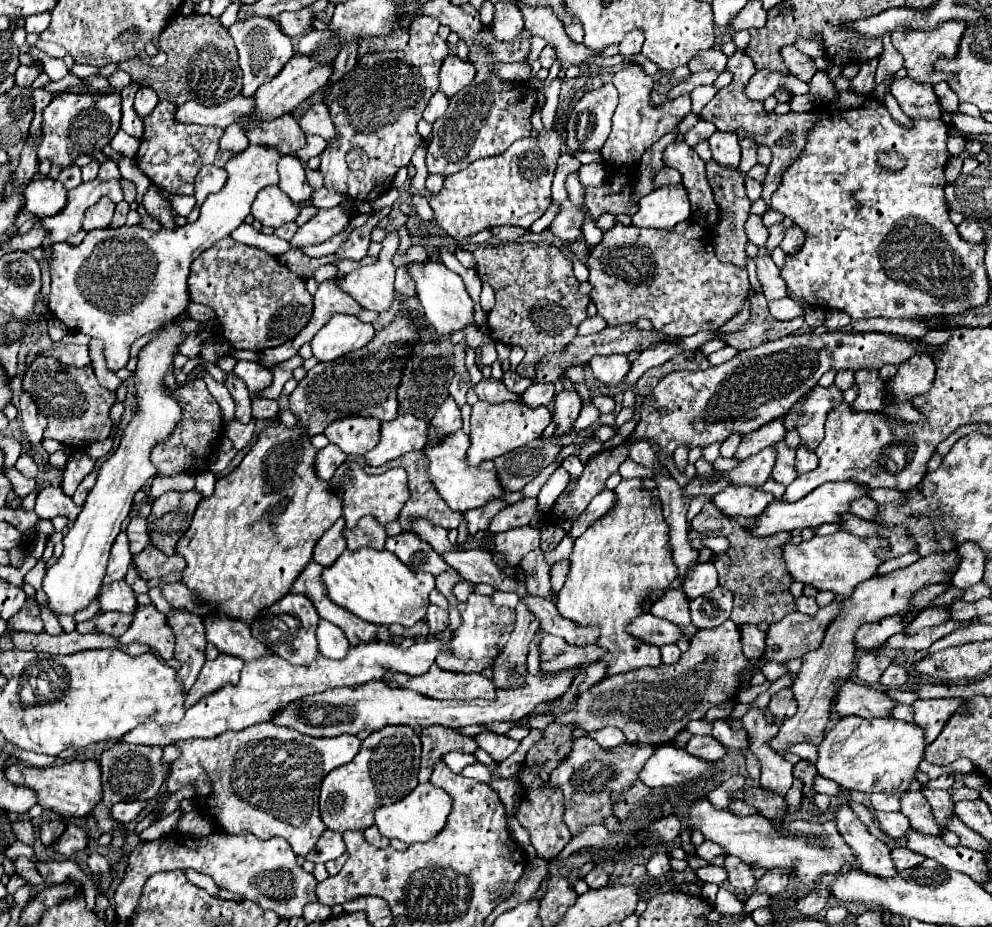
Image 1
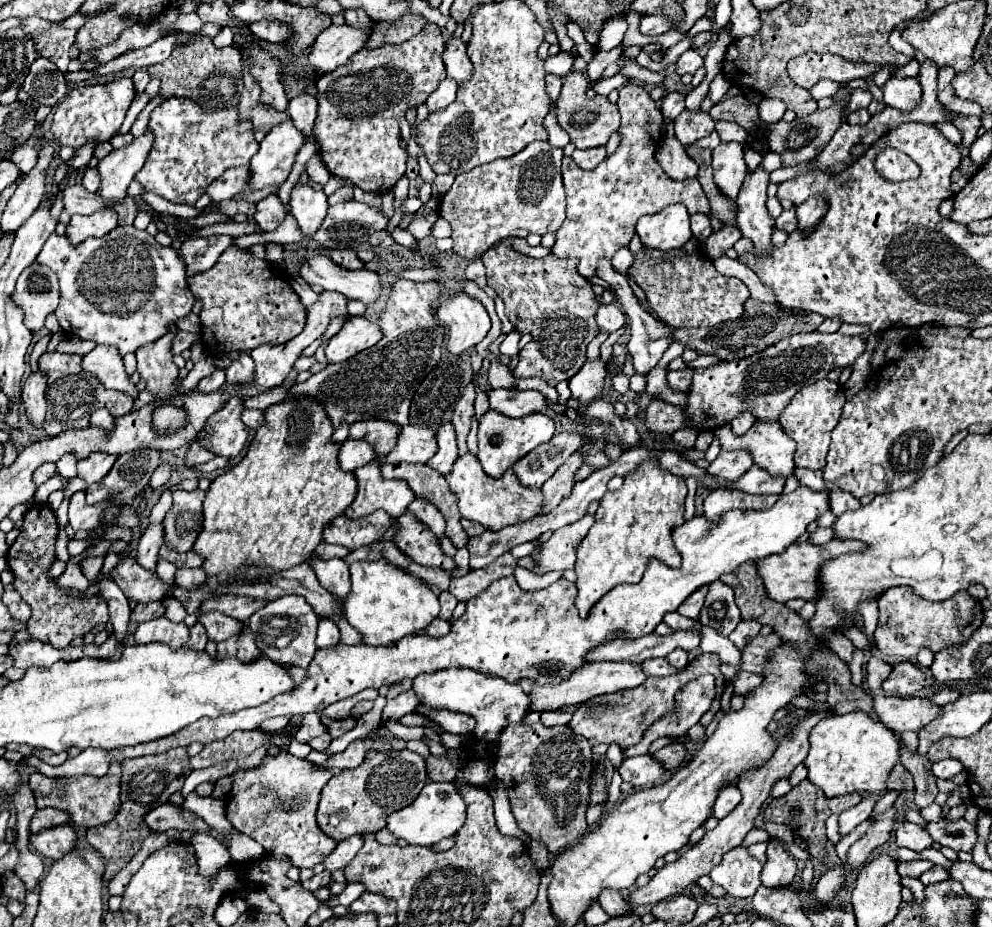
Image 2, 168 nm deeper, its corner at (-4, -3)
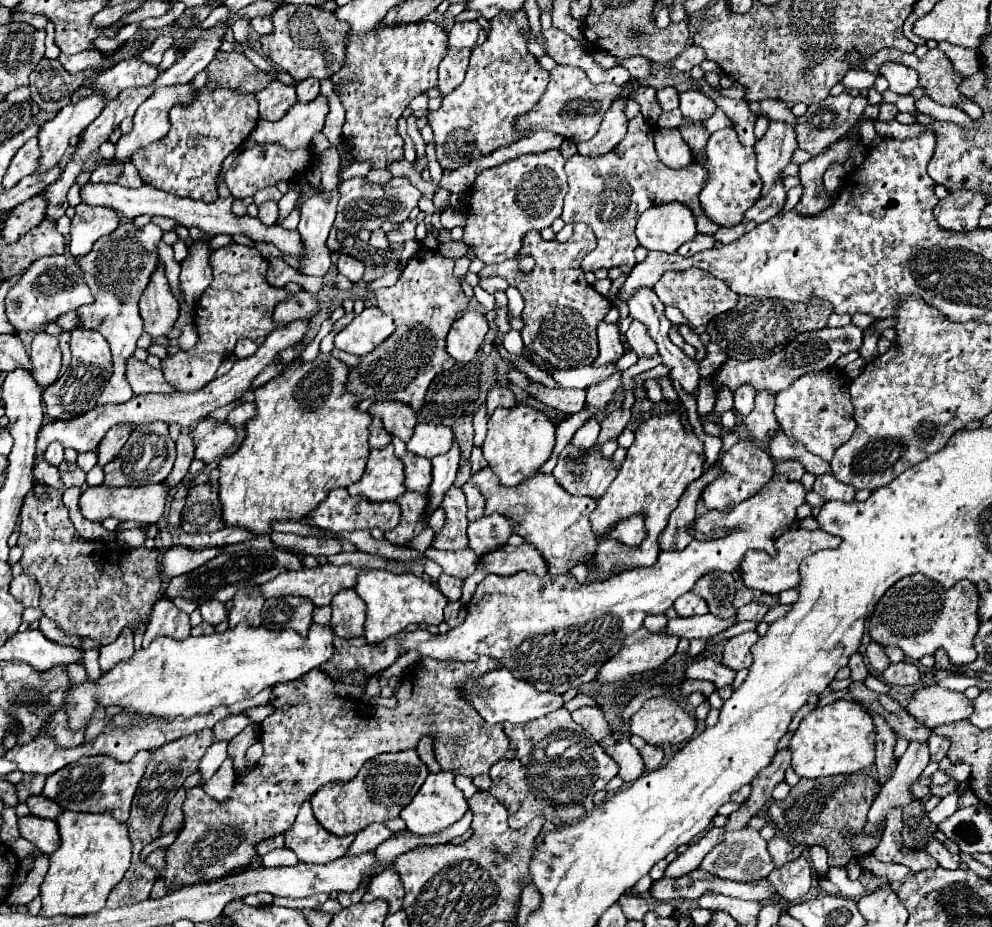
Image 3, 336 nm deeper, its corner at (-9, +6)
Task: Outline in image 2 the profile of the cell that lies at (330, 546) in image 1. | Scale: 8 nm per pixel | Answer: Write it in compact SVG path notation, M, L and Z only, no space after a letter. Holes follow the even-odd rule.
M312 557L310 565L312 565L312 569L314 569L314 573L324 589L338 595L340 599L344 599L348 595L350 573L348 573L348 565L344 559L340 559L340 557L334 557L334 559Z

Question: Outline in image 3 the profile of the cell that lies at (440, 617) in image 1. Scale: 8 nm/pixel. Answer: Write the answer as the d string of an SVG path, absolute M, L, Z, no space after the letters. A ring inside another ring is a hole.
M441 574L439 576L439 582L437 582L437 588L451 600L459 600L461 598L461 586L463 586L463 580L461 578L455 578L455 576L447 576L447 574Z

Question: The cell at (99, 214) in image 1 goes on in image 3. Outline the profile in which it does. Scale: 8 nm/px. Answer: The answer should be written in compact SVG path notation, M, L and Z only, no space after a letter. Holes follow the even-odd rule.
M79 204L75 208L75 218L71 220L71 248L75 258L91 252L91 246L101 238L111 234L119 224L119 216L109 206L87 206Z

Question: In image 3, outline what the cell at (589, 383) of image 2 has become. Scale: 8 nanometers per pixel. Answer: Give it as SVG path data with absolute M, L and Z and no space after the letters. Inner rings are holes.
M599 322L597 326L597 338L599 338L599 358L593 362L593 366L603 366L607 362L617 362L619 356L625 352L621 350L621 340L619 340L619 324L609 324L609 322Z

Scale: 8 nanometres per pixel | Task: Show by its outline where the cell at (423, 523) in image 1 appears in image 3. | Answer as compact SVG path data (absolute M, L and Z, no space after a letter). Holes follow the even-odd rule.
M393 438L393 446L395 446L395 456L405 466L407 490L415 490L415 492L421 492L427 496L429 484L431 484L431 460L411 454L399 438Z

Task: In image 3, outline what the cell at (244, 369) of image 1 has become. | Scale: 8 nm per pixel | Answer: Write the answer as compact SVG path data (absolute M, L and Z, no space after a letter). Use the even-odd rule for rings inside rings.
M241 338L237 344L235 344L235 356L237 358L247 358L251 354L255 354L257 350L257 344L253 340L247 340L247 338Z

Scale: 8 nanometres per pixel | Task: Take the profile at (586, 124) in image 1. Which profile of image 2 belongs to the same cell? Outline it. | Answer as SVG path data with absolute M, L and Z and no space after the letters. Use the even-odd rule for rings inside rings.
M572 71L564 77L564 87L560 93L560 99L556 101L558 107L558 123L562 129L568 131L570 141L576 145L576 149L590 149L590 147L600 147L606 145L610 135L616 133L616 129L620 127L620 113L618 107L614 103L608 101L608 97L594 97L588 99L586 97L586 77L580 71Z

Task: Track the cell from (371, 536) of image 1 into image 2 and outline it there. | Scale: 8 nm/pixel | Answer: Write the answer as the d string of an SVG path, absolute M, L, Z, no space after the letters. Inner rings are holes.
M374 511L372 515L352 521L346 515L336 517L324 531L324 541L334 545L344 545L350 551L380 541L392 519L384 511Z

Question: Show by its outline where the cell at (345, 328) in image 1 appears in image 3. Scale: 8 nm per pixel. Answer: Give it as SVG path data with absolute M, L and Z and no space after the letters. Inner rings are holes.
M371 306L355 316L353 322L335 336L335 348L347 354L363 356L383 344L393 334L393 330L393 318Z

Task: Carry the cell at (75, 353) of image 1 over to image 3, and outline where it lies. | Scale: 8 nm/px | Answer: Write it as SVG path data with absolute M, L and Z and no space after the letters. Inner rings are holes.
M129 358L127 362L127 380L133 388L133 392L149 394L149 392L175 392L175 386L171 386L159 368L151 368L147 362L141 362L137 358Z

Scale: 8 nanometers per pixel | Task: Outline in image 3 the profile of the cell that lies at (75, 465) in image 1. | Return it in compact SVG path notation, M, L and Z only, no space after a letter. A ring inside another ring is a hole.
M115 426L105 434L105 438L103 438L103 442L99 444L99 450L97 450L99 466L105 466L107 462L111 462L111 458L123 448L123 444L131 436L131 432L133 432L131 426Z

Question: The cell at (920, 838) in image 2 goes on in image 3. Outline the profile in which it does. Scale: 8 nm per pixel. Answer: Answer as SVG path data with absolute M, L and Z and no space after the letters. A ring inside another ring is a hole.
M927 838L925 840L925 850L939 862L941 868L945 870L955 870L959 868L961 860L959 860L959 854L951 854L937 838Z

